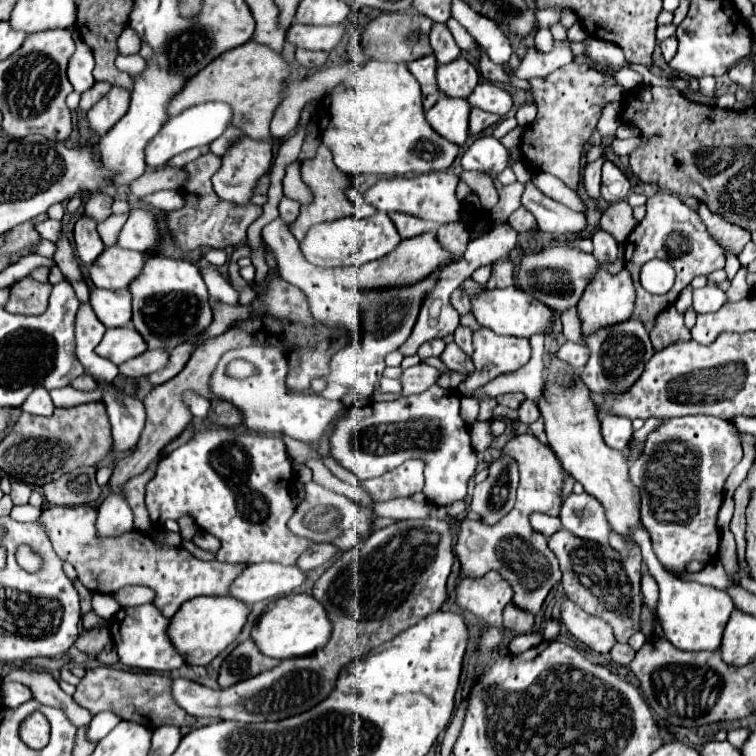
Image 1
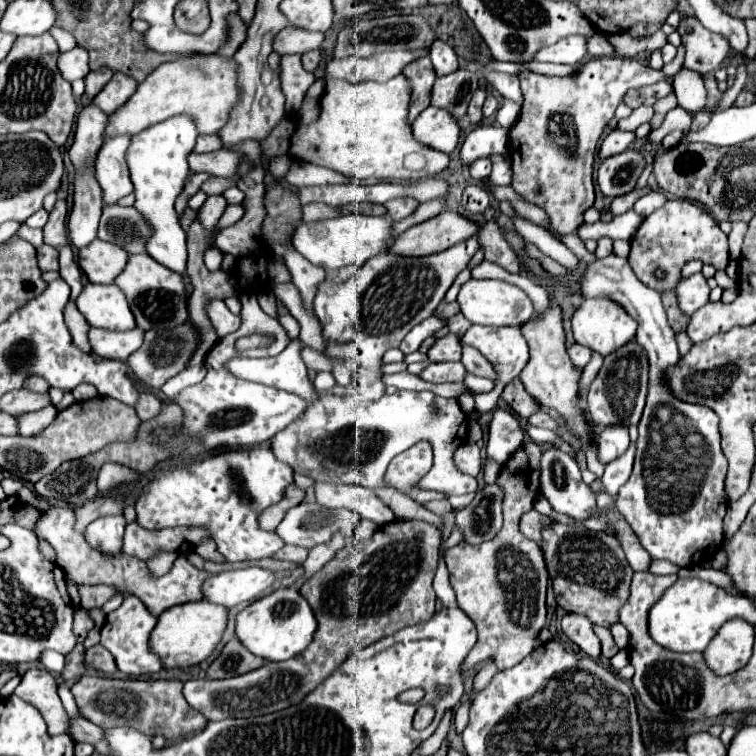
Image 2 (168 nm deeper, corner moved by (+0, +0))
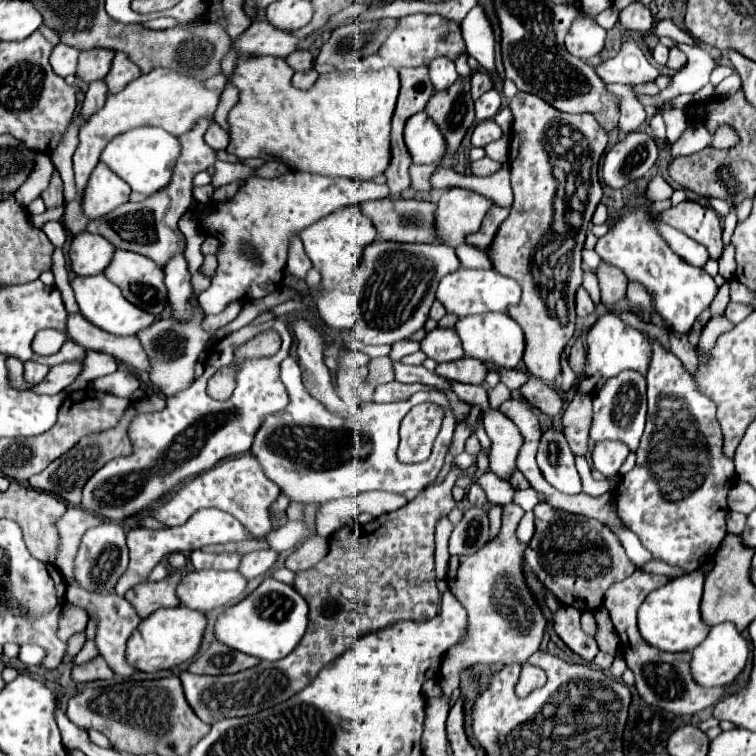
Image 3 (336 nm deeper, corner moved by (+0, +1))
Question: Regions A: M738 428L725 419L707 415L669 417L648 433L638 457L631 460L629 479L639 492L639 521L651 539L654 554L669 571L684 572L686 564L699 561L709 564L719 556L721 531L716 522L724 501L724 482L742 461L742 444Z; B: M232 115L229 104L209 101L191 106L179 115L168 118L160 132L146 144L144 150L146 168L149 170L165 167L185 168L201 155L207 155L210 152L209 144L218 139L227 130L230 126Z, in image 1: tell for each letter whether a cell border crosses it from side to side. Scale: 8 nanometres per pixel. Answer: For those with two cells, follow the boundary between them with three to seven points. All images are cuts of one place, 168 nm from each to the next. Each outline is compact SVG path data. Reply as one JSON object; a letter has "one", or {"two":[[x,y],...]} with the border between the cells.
{"A":"one","B":{"two":[[208,144],[203,143],[176,154],[166,166]]}}

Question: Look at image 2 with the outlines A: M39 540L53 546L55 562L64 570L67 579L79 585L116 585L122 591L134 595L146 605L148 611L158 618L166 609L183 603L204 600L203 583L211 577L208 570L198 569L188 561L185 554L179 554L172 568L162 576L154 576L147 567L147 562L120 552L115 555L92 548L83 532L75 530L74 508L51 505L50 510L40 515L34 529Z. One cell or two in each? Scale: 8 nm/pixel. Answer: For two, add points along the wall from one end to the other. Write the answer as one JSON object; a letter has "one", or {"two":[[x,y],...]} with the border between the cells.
{"A":"one"}

